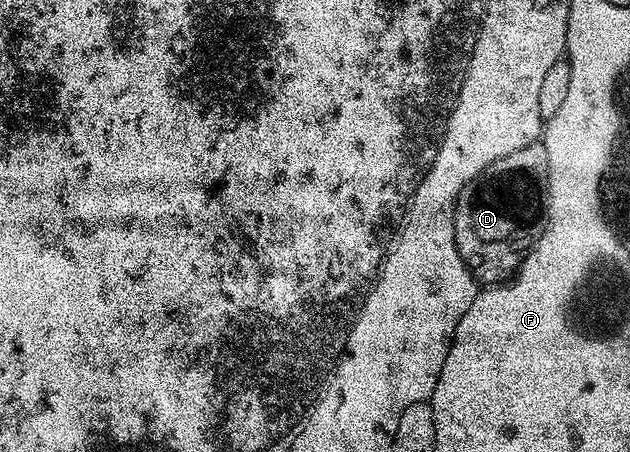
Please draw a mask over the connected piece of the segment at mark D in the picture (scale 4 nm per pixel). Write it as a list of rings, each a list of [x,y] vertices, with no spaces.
[[[542,142],[493,161],[461,190],[455,203],[455,241],[471,275],[483,286],[514,277],[547,225],[547,151]]]

